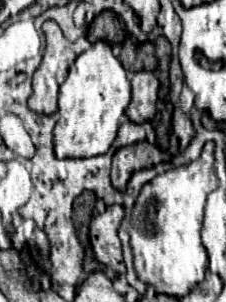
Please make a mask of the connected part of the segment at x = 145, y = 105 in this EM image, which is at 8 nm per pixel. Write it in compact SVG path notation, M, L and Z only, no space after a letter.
M139 71L131 77L133 99L127 107L127 117L133 123L151 121L157 113L157 91L159 81L151 71Z

